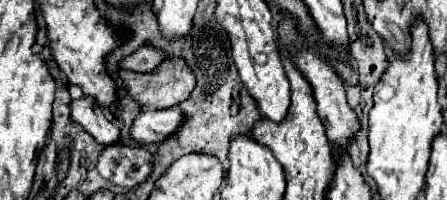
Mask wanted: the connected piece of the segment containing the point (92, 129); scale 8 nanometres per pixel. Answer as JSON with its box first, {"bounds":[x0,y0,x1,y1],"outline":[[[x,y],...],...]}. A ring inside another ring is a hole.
{"bounds":[71,98,119,144],"outline":[[[89,98],[71,102],[71,118],[99,144],[113,144],[119,138],[119,128],[115,128],[107,118],[107,112]]]}

